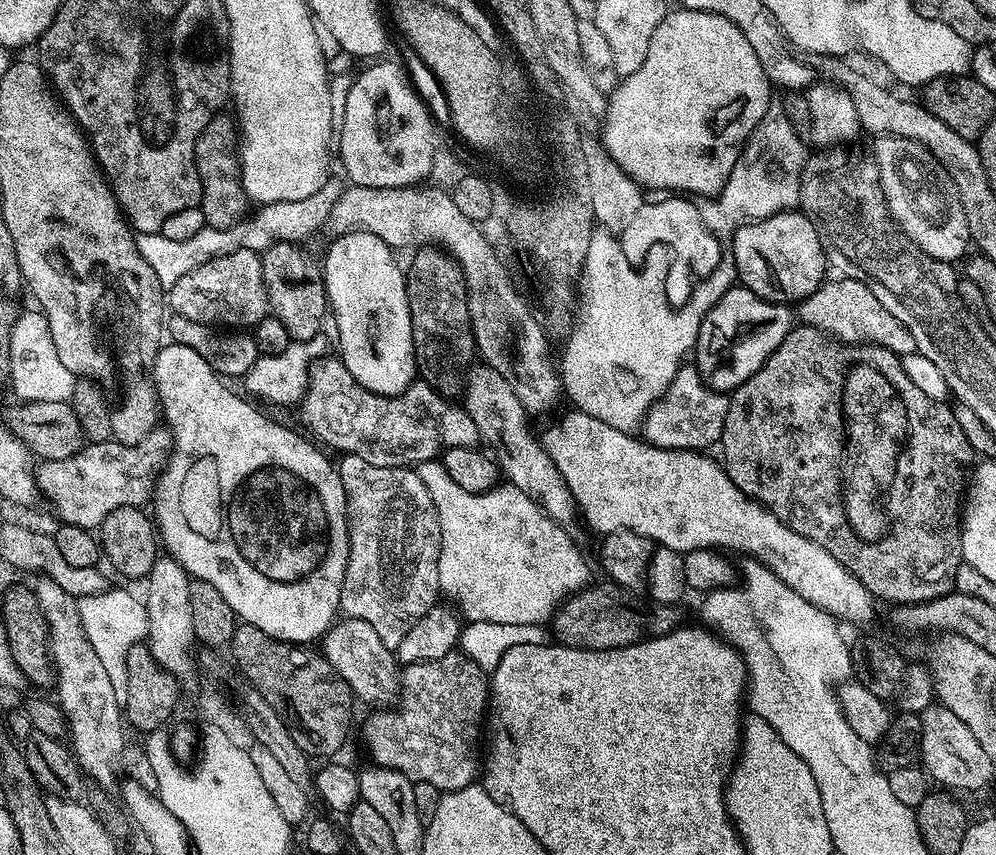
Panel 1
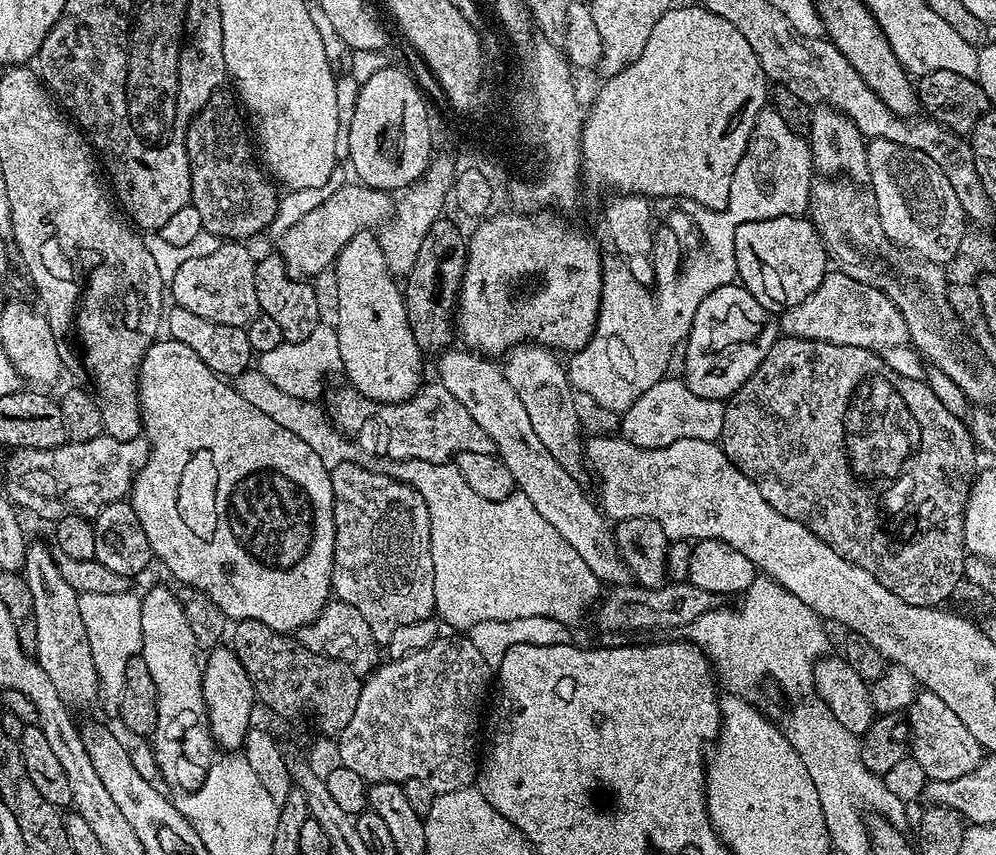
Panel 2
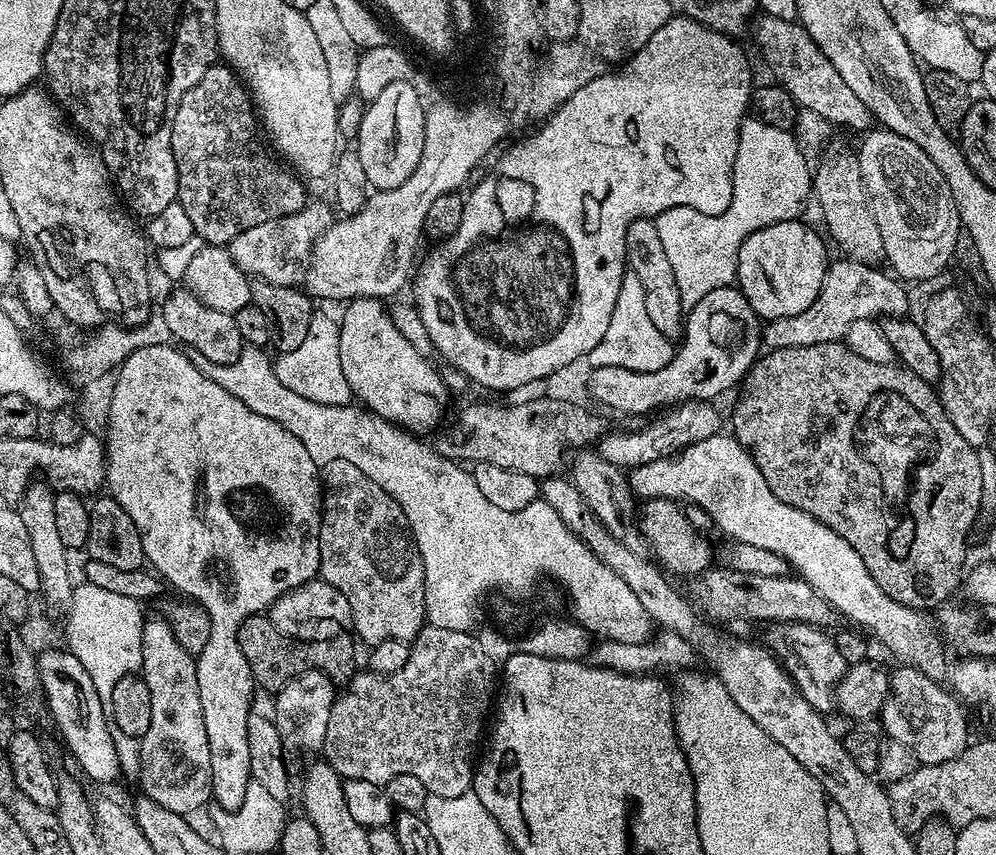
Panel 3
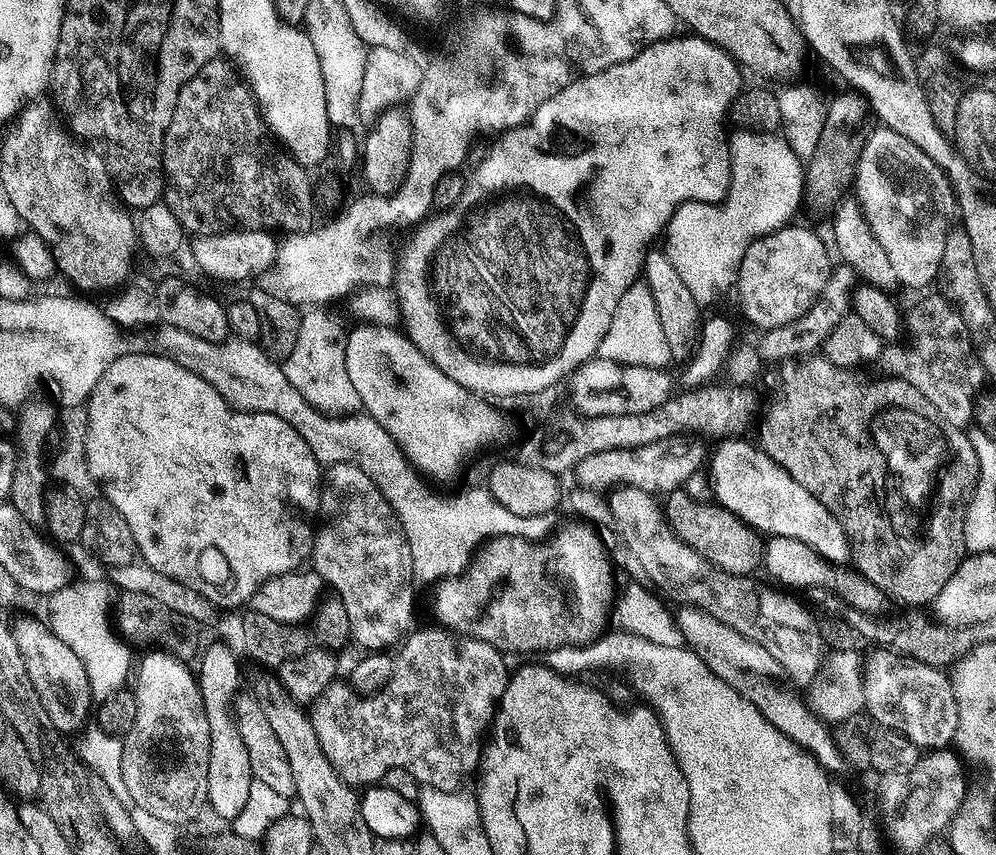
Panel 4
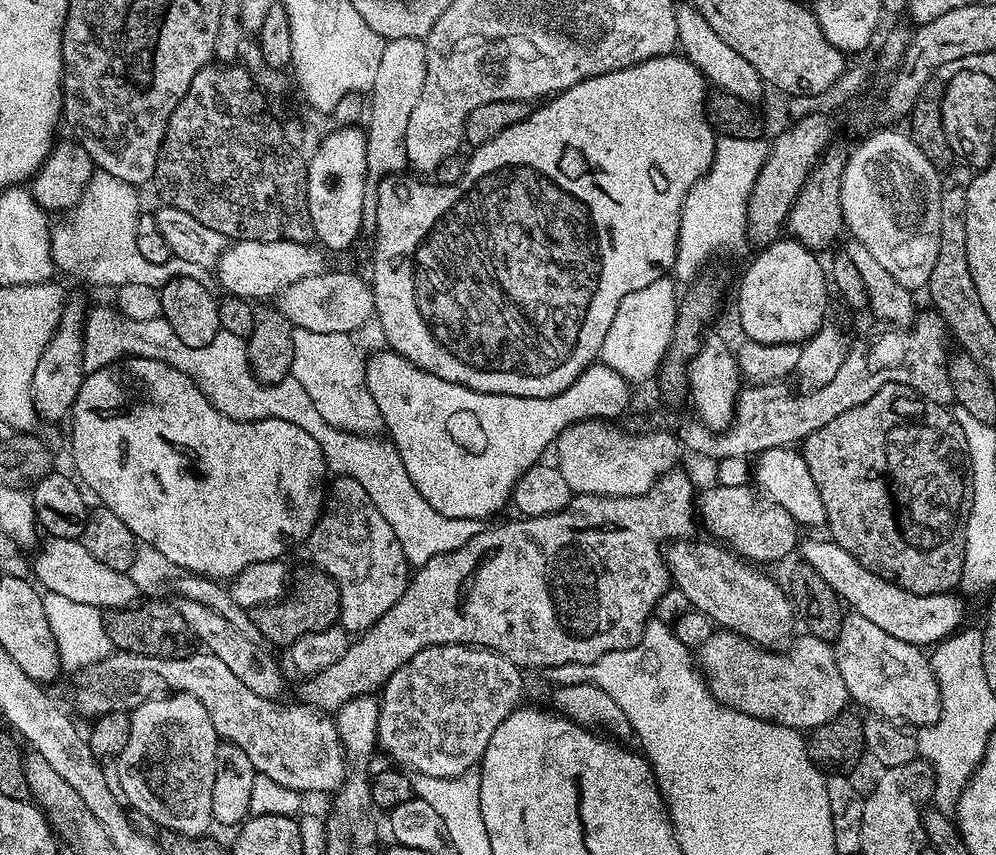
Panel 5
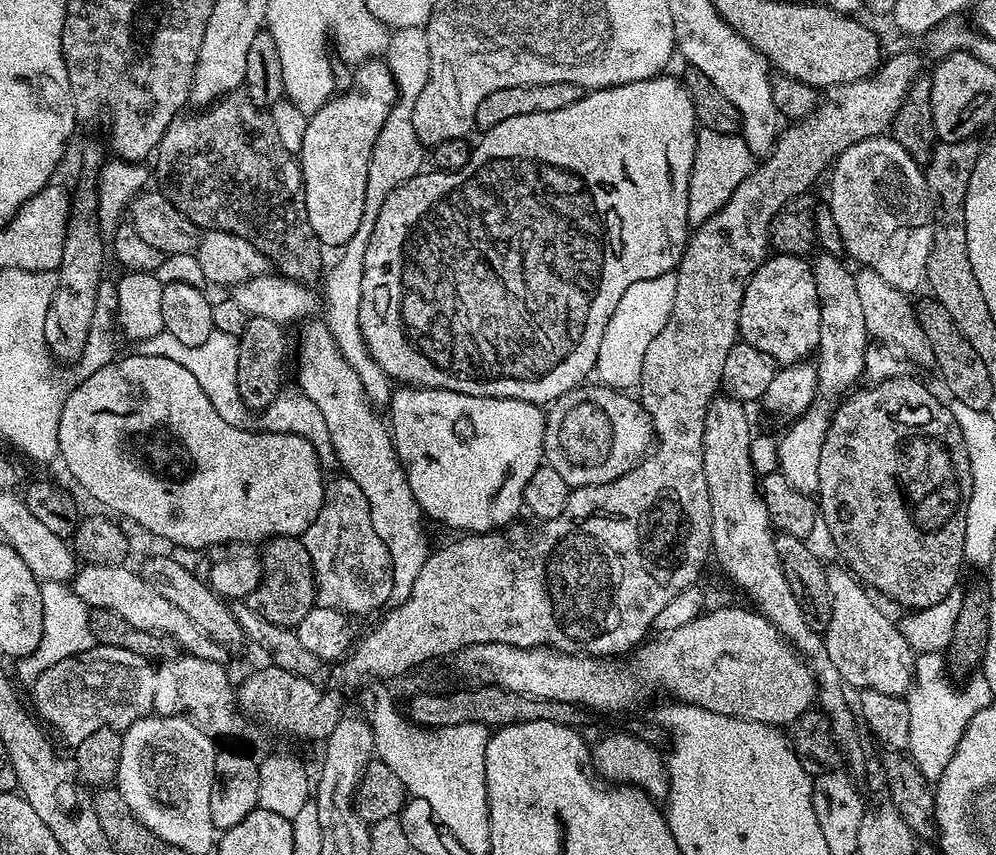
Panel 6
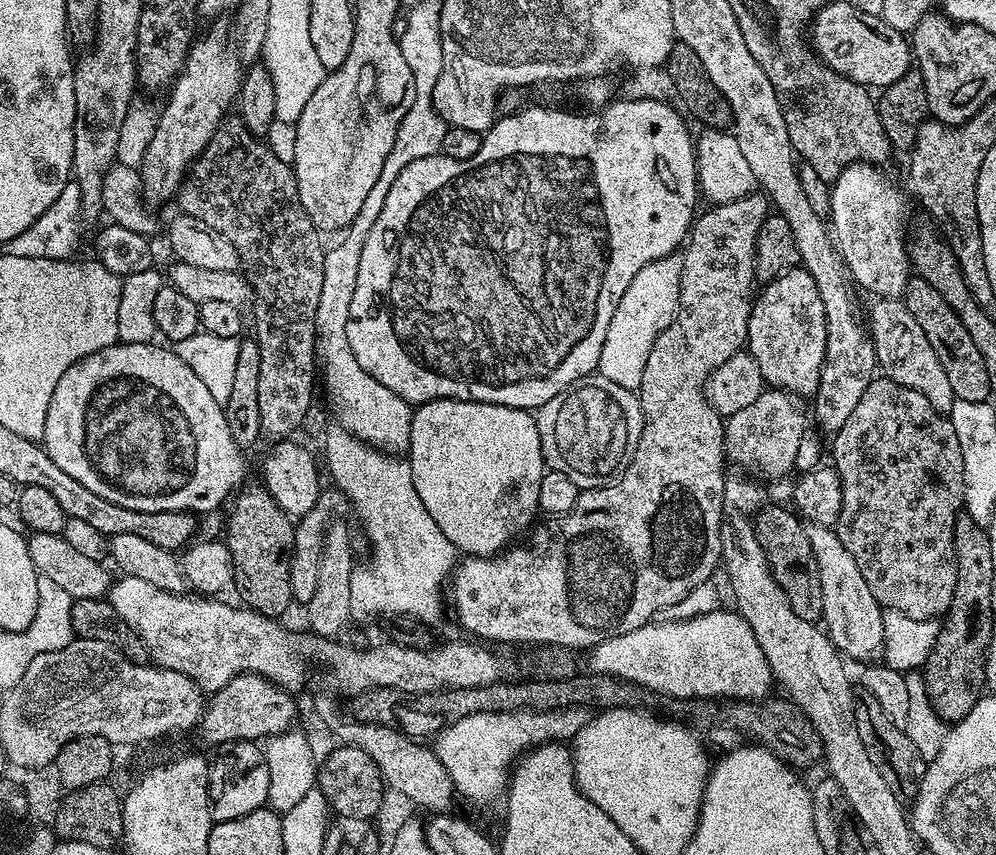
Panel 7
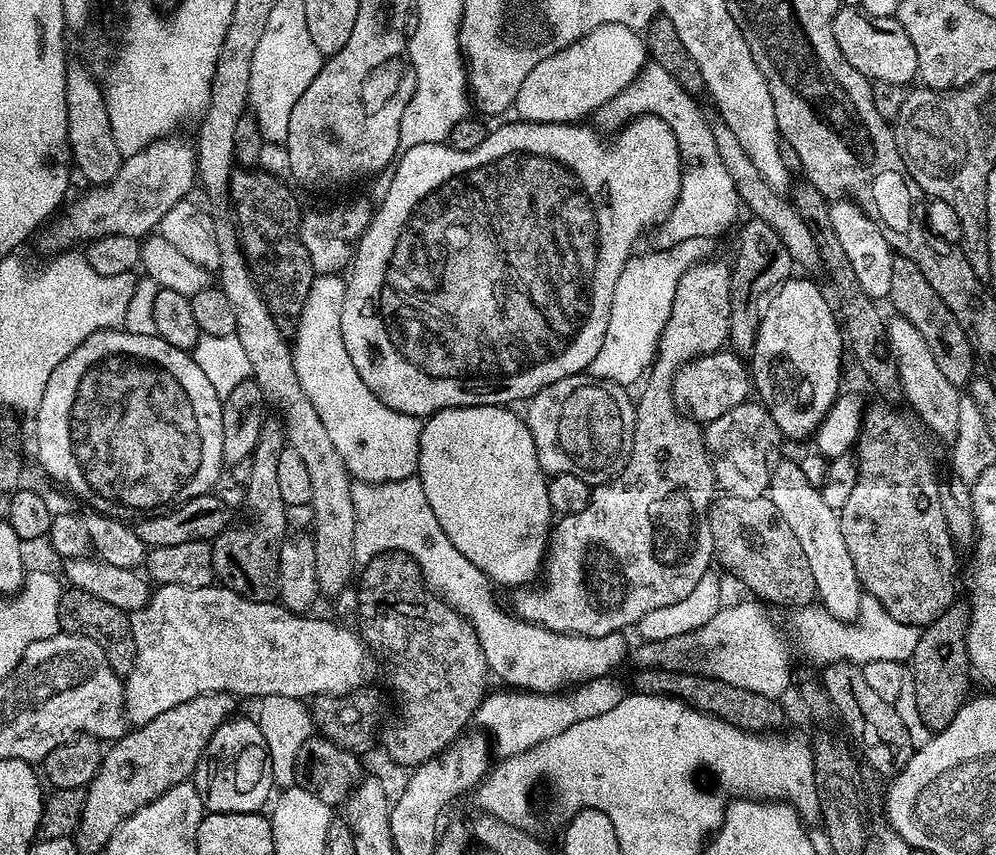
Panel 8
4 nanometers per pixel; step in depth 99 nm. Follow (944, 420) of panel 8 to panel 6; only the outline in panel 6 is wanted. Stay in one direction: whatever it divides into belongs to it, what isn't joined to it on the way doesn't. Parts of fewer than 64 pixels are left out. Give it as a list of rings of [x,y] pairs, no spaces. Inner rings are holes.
[[[860,268],[856,272],[856,285],[858,286],[858,295],[862,302],[862,311],[866,317],[866,330],[869,337],[876,338],[881,336],[888,344],[893,344],[905,361],[913,360],[916,364],[935,365],[936,359],[930,350],[930,342],[926,338],[926,333],[922,331],[922,326],[916,317],[916,304],[911,300],[909,293],[902,290],[894,290],[890,282],[886,282],[874,270],[869,268]]]

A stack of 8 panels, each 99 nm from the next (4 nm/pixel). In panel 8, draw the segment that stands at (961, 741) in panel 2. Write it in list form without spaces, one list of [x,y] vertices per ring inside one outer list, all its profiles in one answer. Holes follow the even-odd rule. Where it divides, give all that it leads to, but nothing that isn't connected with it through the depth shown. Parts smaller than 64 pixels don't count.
[[[792,460],[775,465],[766,493],[769,500],[778,506],[778,514],[786,518],[790,530],[798,538],[814,574],[814,586],[819,603],[831,615],[845,622],[852,622],[860,615],[862,589],[858,570],[854,570],[854,558],[846,550],[846,538],[842,538],[842,526],[838,512],[826,504],[821,489],[808,481],[808,476]]]

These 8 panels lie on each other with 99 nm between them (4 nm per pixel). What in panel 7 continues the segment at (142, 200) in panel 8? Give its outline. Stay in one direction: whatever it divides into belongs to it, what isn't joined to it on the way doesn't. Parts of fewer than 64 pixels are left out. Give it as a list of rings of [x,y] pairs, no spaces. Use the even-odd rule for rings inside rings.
[[[216,24],[202,36],[193,39],[184,69],[167,93],[168,101],[160,116],[158,112],[156,129],[151,142],[146,146],[142,165],[142,192],[149,201],[171,201],[175,197],[184,175],[200,157],[221,120],[225,119],[227,112],[224,111],[230,108],[230,101],[238,91],[238,57],[230,39],[229,25]]]

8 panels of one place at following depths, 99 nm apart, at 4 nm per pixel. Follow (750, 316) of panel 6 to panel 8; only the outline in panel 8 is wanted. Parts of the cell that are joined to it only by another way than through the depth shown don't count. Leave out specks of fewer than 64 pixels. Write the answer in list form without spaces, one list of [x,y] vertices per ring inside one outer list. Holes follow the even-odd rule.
[[[788,279],[774,294],[774,302],[766,309],[766,314],[758,328],[758,338],[752,347],[750,357],[750,380],[759,403],[768,409],[770,418],[780,430],[781,437],[804,440],[813,435],[826,418],[837,396],[840,386],[840,367],[846,360],[846,337],[833,305],[824,297],[824,292],[812,280]]]

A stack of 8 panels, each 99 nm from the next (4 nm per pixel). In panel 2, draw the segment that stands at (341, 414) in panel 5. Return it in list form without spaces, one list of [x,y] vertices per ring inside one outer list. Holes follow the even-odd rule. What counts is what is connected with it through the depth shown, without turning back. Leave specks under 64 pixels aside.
[[[327,322],[317,324],[310,338],[285,342],[258,357],[258,370],[266,374],[266,378],[270,378],[270,382],[278,386],[278,390],[294,394],[294,398],[313,402],[319,401],[325,395],[324,383],[327,382],[328,375],[331,372],[339,373],[343,367],[342,354],[338,350],[338,334],[335,327]]]

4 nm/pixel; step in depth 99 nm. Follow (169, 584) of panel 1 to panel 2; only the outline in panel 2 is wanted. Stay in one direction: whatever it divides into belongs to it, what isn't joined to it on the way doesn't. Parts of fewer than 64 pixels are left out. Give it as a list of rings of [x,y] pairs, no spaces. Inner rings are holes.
[[[170,587],[168,588],[152,588],[148,593],[143,593],[140,596],[140,609],[142,610],[142,638],[144,639],[144,647],[142,649],[142,655],[146,666],[150,666],[150,678],[154,678],[154,686],[158,693],[156,701],[158,702],[158,722],[156,723],[156,731],[152,733],[150,737],[150,743],[152,743],[152,752],[156,755],[156,768],[160,771],[160,776],[169,784],[172,788],[180,788],[181,793],[193,792],[198,790],[202,786],[202,782],[206,778],[206,774],[210,770],[214,759],[214,741],[212,733],[208,731],[208,711],[204,705],[204,699],[202,698],[202,678],[204,677],[202,671],[202,660],[198,655],[198,649],[196,647],[196,639],[194,638],[194,630],[190,630],[190,622],[186,622],[186,614],[184,613],[184,607],[180,605],[180,599],[176,597],[175,591]]]

